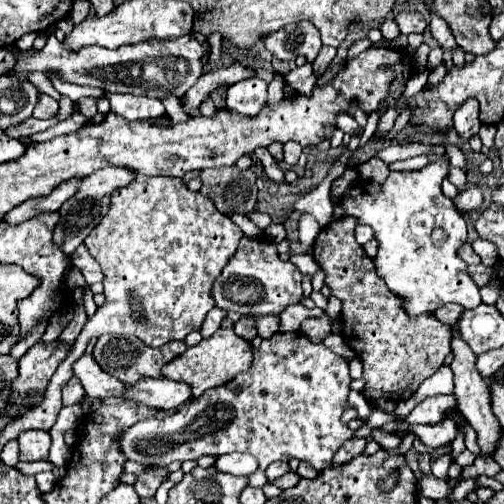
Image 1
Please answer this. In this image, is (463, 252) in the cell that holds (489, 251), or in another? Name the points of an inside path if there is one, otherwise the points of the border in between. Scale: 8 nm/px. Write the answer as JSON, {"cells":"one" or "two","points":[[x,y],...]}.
{"cells":"two","points":[[471,244],[473,251],[479,254],[479,257],[481,258],[481,263]]}

